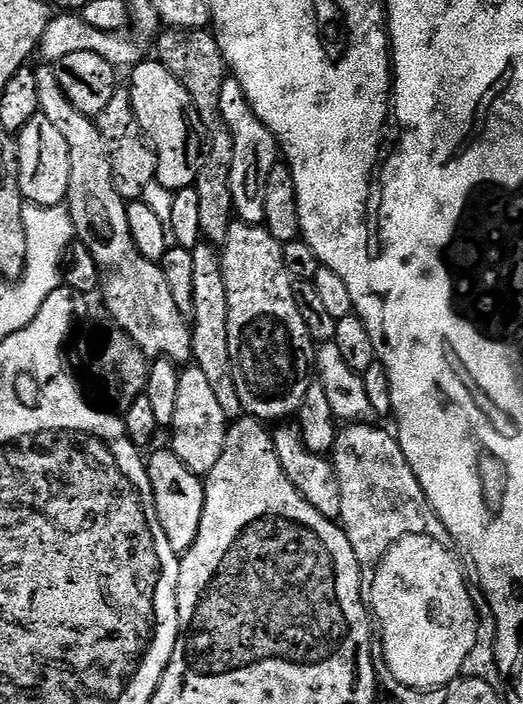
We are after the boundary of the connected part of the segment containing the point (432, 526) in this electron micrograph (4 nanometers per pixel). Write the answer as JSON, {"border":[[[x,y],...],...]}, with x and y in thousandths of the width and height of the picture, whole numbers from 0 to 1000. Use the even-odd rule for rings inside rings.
{"border":[[[673,599],[652,607],[631,643],[654,695],[648,743],[662,764],[669,764],[669,776],[677,776],[677,793],[685,793],[696,810],[717,808],[746,778],[778,760],[834,761],[837,756],[834,726],[822,719],[792,668],[784,668],[763,624],[748,612],[732,614],[715,604]]]}

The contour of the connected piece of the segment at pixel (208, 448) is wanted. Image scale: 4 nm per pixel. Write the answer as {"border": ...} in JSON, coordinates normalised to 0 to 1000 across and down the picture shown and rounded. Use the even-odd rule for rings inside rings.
{"border":[[[373,520],[354,521],[340,537],[340,572],[325,609],[325,641],[375,676],[396,678],[398,670],[409,668],[417,651],[424,651],[438,601],[432,588],[424,588],[424,577],[394,531],[386,531],[386,526]]]}

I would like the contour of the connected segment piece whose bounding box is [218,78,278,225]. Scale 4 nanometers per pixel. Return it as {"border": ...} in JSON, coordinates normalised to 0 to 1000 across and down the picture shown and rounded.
{"border":[[[430,111],[424,116],[423,136],[417,139],[417,156],[424,156],[424,168],[444,192],[444,234],[440,236],[440,281],[449,311],[461,318],[503,320],[509,293],[505,287],[505,260],[516,247],[516,241],[532,232],[532,206],[528,195],[518,185],[497,172],[493,162],[478,151],[470,139],[470,128],[455,122],[455,116],[442,111]]]}

